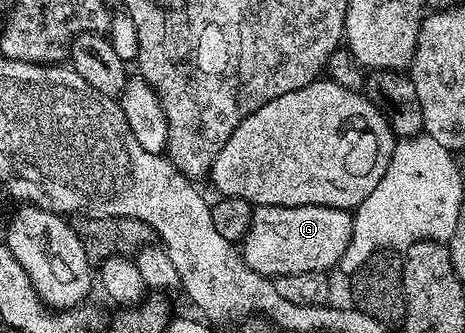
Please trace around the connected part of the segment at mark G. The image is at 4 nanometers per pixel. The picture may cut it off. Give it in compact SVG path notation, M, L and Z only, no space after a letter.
M258 205L252 210L252 222L242 242L242 256L254 271L263 277L278 278L296 275L298 271L332 271L337 268L351 239L353 214L347 209L335 209L326 205Z

